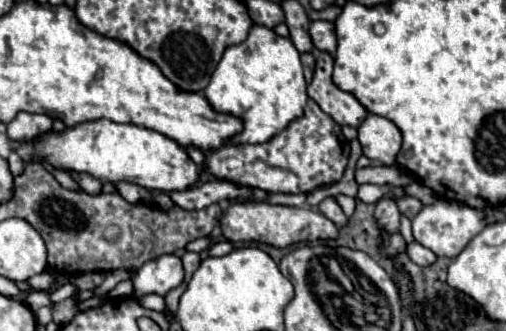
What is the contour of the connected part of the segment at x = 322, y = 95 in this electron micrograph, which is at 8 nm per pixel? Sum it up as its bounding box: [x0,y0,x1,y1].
[308,51,368,127]

